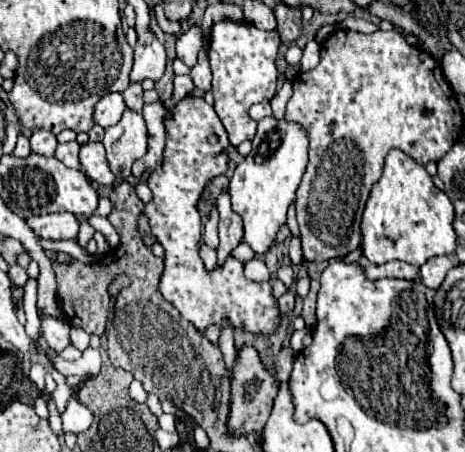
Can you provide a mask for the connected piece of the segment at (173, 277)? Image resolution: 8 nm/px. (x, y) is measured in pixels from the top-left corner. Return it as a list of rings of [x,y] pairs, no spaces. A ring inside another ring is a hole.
[[[185,97],[177,107],[175,115],[165,117],[167,127],[167,147],[163,153],[163,165],[157,167],[149,177],[147,185],[153,191],[153,201],[145,207],[149,217],[151,233],[165,249],[165,269],[159,281],[159,291],[163,297],[181,313],[183,319],[193,323],[199,331],[211,325],[219,329],[227,321],[233,329],[241,327],[255,335],[271,337],[271,333],[281,325],[283,313],[277,307],[277,299],[271,293],[267,281],[257,283],[245,277],[245,265],[229,255],[224,264],[209,271],[199,257],[199,229],[201,215],[197,211],[197,201],[207,181],[227,171],[229,157],[223,149],[229,145],[225,127],[221,125],[215,109],[203,99]],[[209,135],[217,135],[217,143],[209,143]]]

